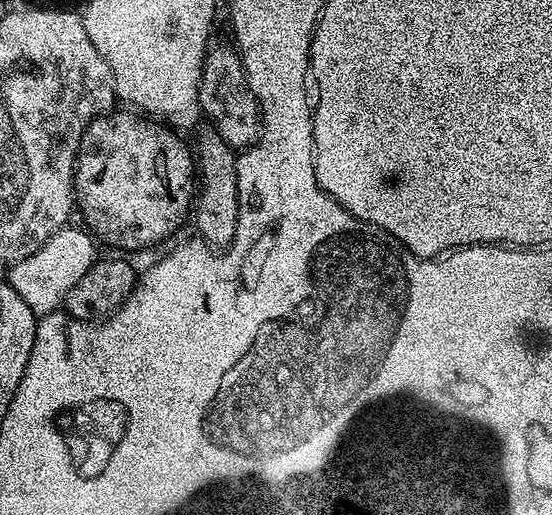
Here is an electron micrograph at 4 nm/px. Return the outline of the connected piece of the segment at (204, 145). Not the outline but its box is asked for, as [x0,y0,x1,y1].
[192,128,238,248]

